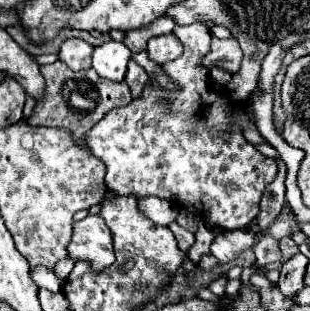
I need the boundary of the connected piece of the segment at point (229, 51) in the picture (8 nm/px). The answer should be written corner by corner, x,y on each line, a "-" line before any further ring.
234,36
228,40
212,38
212,50
204,58
204,66
208,68
208,66
216,64
216,66
228,70
230,74
234,74
240,68
240,60
242,60
242,50

